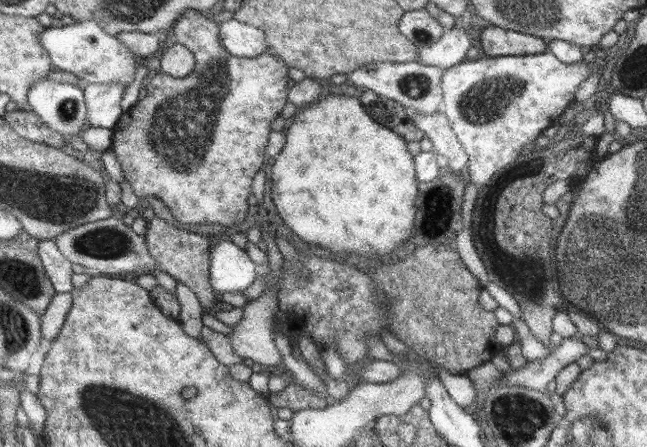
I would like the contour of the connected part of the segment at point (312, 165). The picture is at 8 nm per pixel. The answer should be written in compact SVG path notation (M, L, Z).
M330 94L325 99L320 99L316 104L309 108L298 111L290 121L282 125L285 134L285 146L281 152L275 157L271 167L269 180L271 180L271 198L275 205L279 222L287 224L287 228L292 230L293 234L297 234L303 242L307 244L315 244L315 246L323 246L331 252L353 252L357 256L383 256L393 252L399 244L403 244L409 236L411 236L411 228L413 228L413 216L415 216L415 196L417 196L417 181L415 180L415 158L409 156L403 138L392 130L377 124L371 120L371 117L363 111L361 102L357 102L355 98L349 96L333 96Z

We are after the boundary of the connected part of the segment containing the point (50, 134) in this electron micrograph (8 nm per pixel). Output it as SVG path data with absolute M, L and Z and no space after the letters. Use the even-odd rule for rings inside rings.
M11 111L3 114L3 120L15 133L28 141L44 142L46 145L57 147L58 149L68 147L65 138L57 132L46 128L40 118L32 111Z

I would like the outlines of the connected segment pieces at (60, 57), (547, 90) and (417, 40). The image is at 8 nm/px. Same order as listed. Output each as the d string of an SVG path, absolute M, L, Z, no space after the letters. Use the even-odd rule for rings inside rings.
M92 20L61 27L45 27L38 36L38 41L51 60L54 70L70 72L78 76L83 84L116 82L128 86L131 82L133 68L135 68L131 51L115 35L103 31L103 27Z
M548 50L539 54L505 55L481 59L463 60L461 63L442 72L440 87L442 102L438 111L443 113L467 153L463 176L469 176L475 184L485 184L493 172L517 161L517 154L523 144L533 140L541 130L551 126L551 122L573 102L577 86L594 72L589 71L589 64L581 61L575 64L562 63Z
M424 8L404 12L399 20L398 28L400 33L417 48L437 42L445 31Z

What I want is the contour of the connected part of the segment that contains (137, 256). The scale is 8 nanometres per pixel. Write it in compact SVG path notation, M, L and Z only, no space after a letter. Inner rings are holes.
M116 217L76 226L58 234L53 238L53 241L59 252L69 262L79 264L94 274L114 276L120 273L133 272L135 268L143 267L147 274L151 269L160 270L148 253L144 236L135 234L129 225L125 225Z

